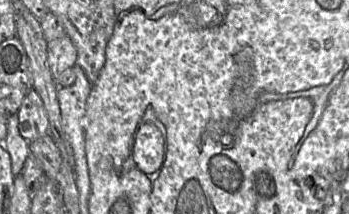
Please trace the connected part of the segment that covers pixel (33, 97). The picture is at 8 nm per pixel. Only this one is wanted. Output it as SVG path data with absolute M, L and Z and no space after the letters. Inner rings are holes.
M35 89L23 99L18 110L19 132L28 142L49 134L49 119L43 101Z

